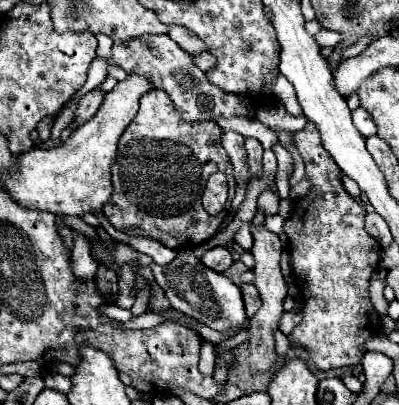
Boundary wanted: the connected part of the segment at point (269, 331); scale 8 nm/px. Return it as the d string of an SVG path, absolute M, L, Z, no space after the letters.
M252 227L252 235L254 235L254 247L250 249L250 253L256 259L254 265L254 285L260 293L262 299L262 307L256 311L256 315L248 321L248 333L250 333L250 341L248 341L248 365L256 371L256 373L268 373L276 369L276 341L274 341L274 333L278 331L280 325L280 317L284 313L282 303L286 297L286 283L284 277L280 273L280 255L282 255L282 241L278 239L278 235L270 233L266 227Z

